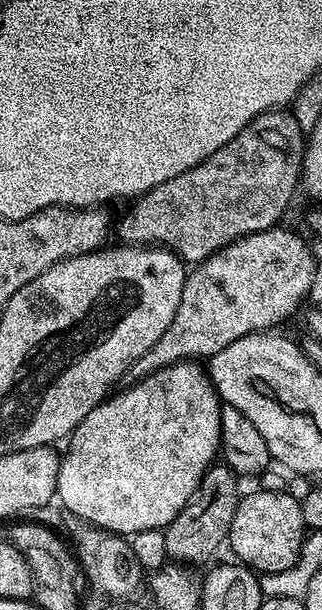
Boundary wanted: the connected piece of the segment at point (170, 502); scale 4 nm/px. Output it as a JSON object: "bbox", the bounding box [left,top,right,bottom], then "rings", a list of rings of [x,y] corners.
{"bbox":[57,360,222,536],"rings":[[[187,360],[177,362],[171,366],[160,368],[155,374],[148,375],[147,378],[139,378],[127,390],[111,393],[74,430],[68,439],[70,451],[64,454],[58,468],[58,492],[57,501],[62,501],[66,505],[65,509],[74,514],[77,518],[83,518],[92,526],[98,526],[101,530],[110,530],[114,534],[123,536],[133,536],[136,532],[145,530],[161,530],[170,525],[173,518],[185,508],[190,499],[198,491],[202,478],[211,466],[215,465],[216,459],[220,454],[222,445],[222,407],[218,392],[214,388],[214,383],[210,380],[210,375],[205,369],[202,370],[197,361]]]}

